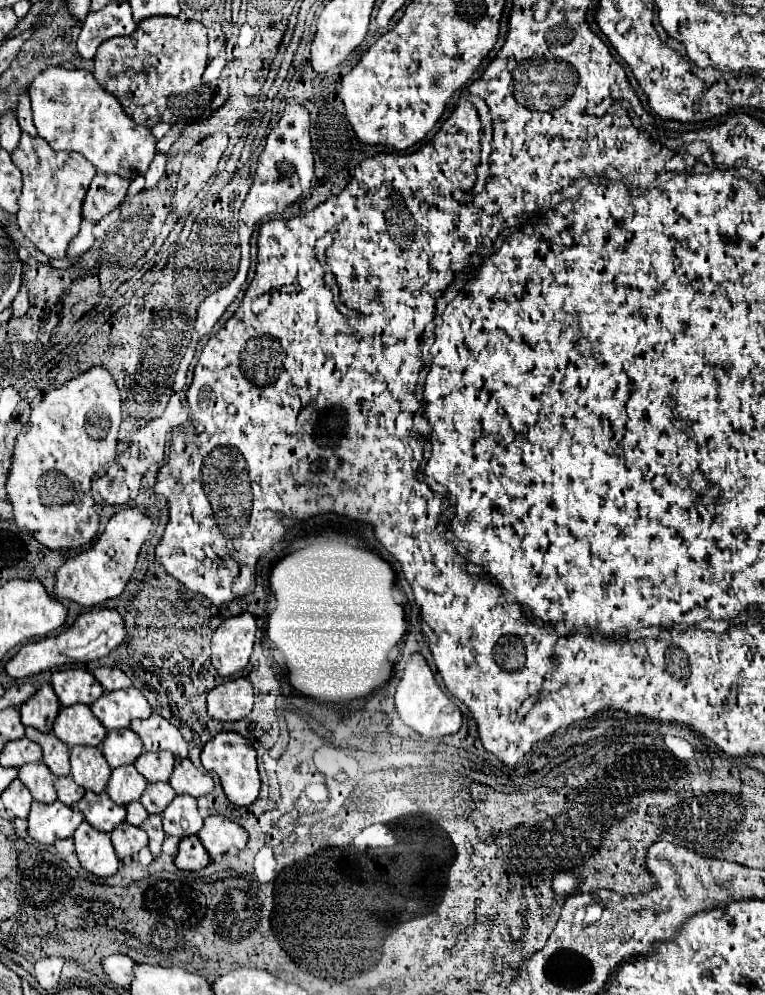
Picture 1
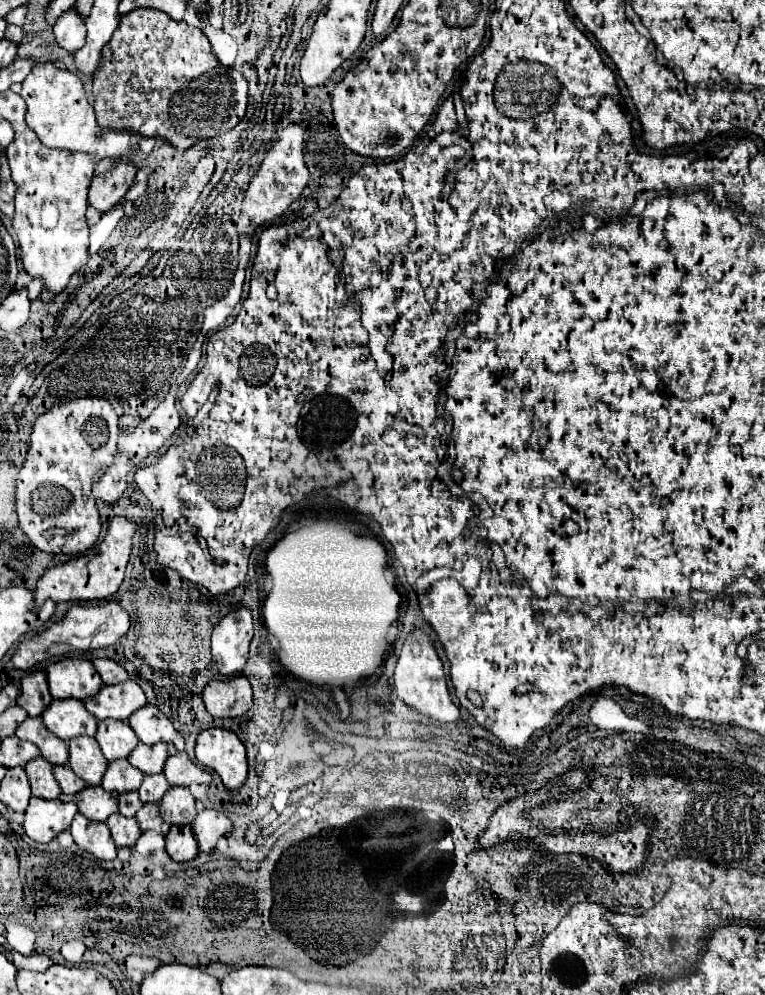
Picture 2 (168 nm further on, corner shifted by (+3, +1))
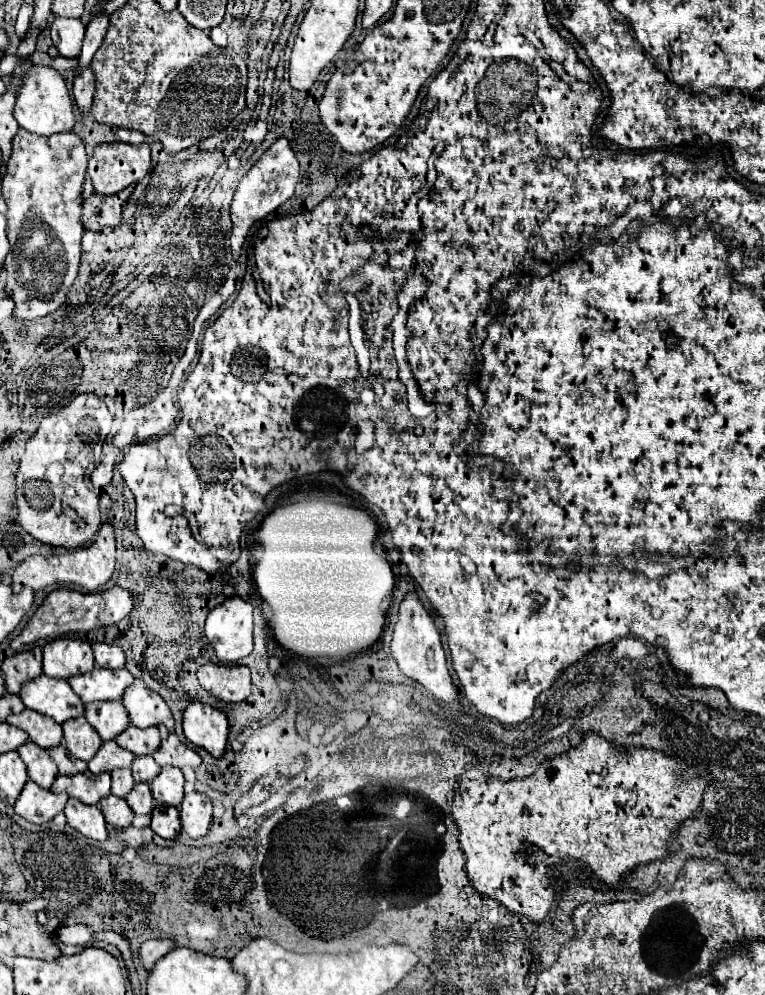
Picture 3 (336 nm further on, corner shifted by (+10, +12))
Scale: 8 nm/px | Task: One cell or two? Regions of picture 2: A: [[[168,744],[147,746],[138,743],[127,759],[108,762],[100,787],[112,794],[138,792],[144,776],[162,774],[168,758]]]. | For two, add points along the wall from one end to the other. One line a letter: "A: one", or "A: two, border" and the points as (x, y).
A: two, border (127, 758), (135, 767), (144, 775)

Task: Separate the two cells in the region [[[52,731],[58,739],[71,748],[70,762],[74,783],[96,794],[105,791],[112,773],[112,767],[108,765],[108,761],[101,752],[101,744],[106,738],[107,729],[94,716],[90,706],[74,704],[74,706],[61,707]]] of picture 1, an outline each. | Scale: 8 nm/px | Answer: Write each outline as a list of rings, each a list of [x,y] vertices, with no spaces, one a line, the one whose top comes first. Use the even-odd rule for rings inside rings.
[[[86,704],[61,707],[52,731],[71,749],[74,746],[101,747],[107,735],[107,729]]]
[[[74,746],[71,749],[70,762],[75,784],[96,794],[105,791],[112,767],[102,755],[101,747]]]

